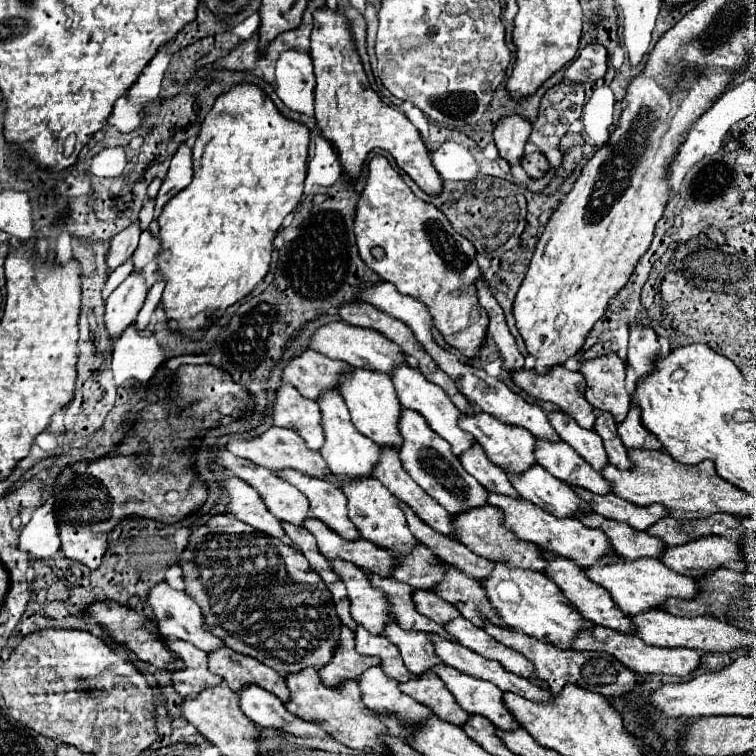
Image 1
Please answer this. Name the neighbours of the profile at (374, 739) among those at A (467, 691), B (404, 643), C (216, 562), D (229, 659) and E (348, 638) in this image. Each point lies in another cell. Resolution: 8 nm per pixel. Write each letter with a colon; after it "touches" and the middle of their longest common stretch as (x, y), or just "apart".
A: apart
B: apart
C: touches (304, 668)
D: touches (288, 690)
E: touches (336, 687)

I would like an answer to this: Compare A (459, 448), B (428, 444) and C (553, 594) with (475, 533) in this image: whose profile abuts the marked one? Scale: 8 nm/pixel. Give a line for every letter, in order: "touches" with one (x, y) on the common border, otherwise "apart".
A: apart
B: touches (469, 510)
C: touches (519, 568)

